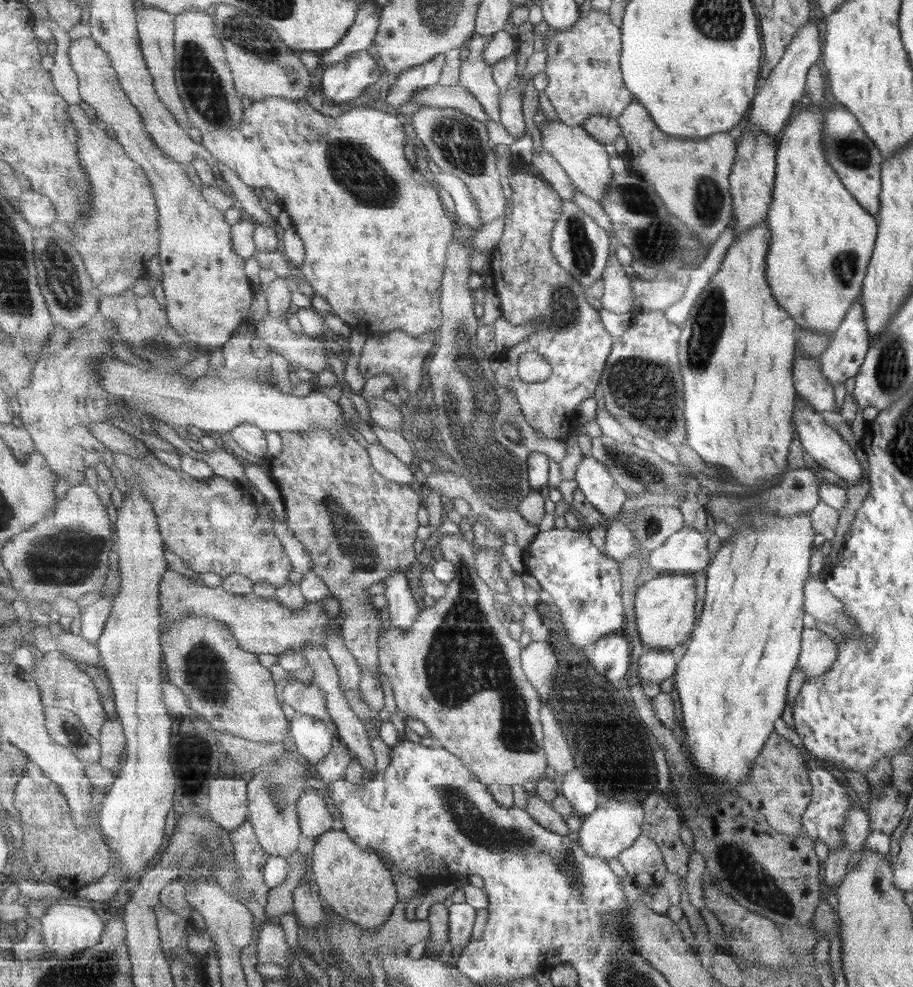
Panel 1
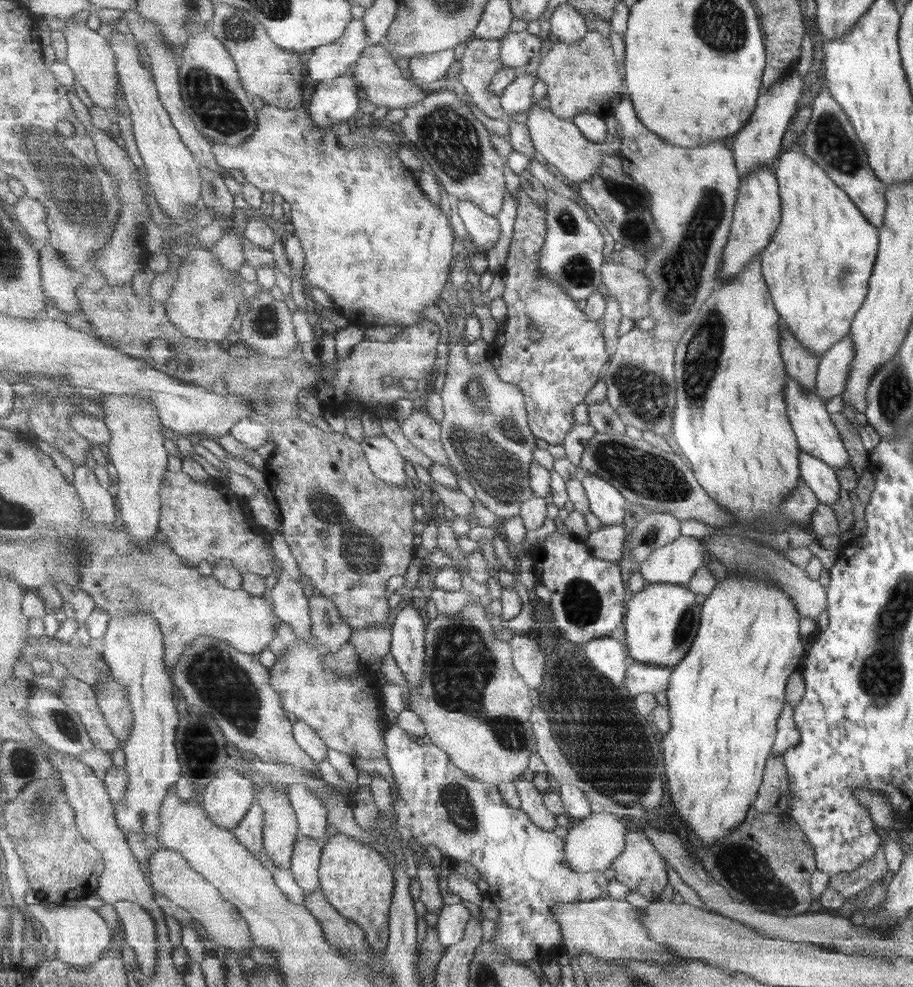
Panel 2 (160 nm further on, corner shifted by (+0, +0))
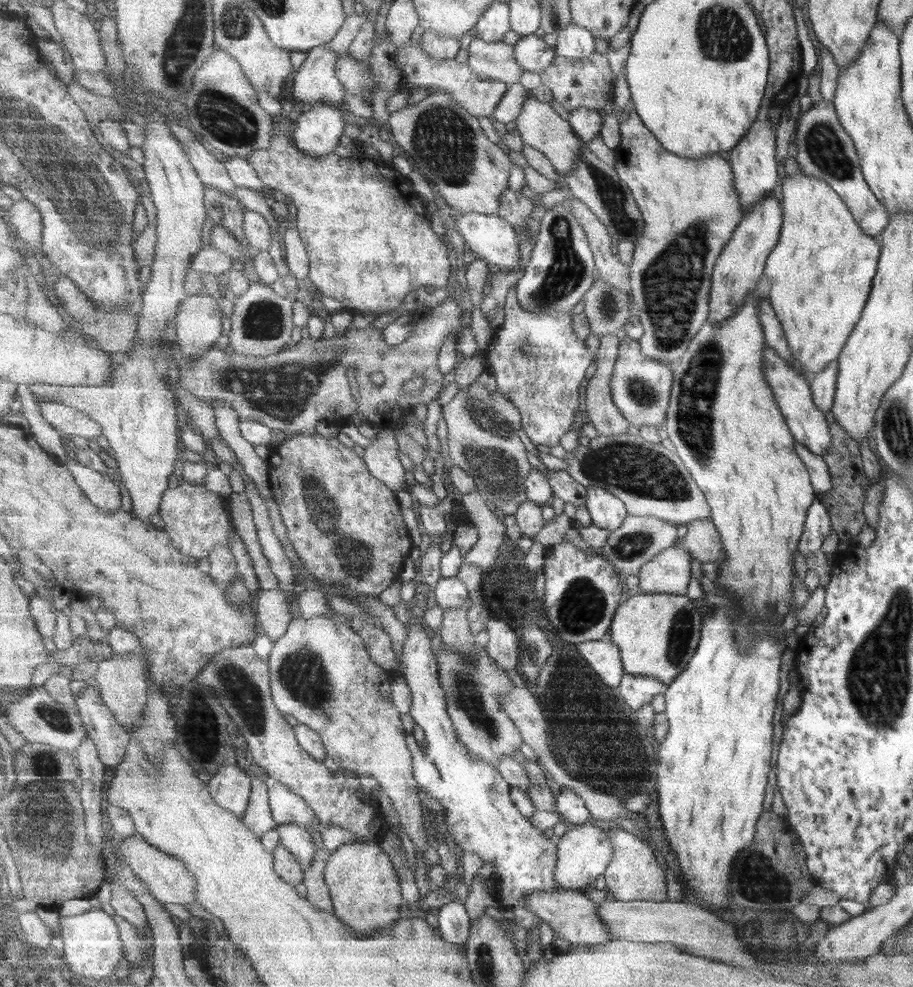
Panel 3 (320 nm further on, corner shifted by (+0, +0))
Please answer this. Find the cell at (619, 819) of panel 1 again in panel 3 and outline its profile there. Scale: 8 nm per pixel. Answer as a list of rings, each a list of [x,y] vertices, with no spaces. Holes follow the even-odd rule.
[[[594,822],[575,826],[557,840],[558,863],[555,872],[555,881],[564,891],[580,891],[583,886],[595,883],[601,875],[605,875],[609,863],[614,859],[614,848],[608,832],[604,832]]]

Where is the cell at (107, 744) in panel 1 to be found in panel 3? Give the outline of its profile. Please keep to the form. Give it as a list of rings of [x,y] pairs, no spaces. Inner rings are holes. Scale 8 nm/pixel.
[[[117,655],[109,660],[99,661],[96,682],[107,706],[114,712],[116,719],[125,727],[132,729],[144,723],[144,710],[148,701],[148,674],[146,664],[139,655]]]

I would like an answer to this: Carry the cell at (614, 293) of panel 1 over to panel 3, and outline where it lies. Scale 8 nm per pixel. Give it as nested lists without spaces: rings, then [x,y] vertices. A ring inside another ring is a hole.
[[[616,335],[600,340],[596,371],[590,378],[586,392],[586,412],[597,432],[605,436],[619,436],[629,432],[632,424],[621,414],[612,398],[611,379],[614,375],[618,350],[621,345]]]

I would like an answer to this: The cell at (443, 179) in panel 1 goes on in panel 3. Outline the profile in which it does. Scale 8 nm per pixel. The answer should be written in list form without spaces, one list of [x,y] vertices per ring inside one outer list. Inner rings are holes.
[[[479,212],[460,213],[457,222],[459,234],[464,237],[465,245],[468,245],[475,257],[498,265],[502,271],[513,272],[521,268],[521,256],[519,256],[519,240],[521,237],[515,232],[512,224],[501,218],[498,214],[491,215]]]

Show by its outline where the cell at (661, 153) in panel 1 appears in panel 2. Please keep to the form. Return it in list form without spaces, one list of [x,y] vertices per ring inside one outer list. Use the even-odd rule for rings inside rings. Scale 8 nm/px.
[[[629,96],[621,101],[614,116],[622,127],[622,143],[617,153],[622,171],[638,184],[641,183],[651,194],[651,214],[657,228],[665,236],[663,244],[657,250],[650,252],[650,256],[646,256],[647,268],[644,271],[653,285],[650,315],[657,321],[653,333],[661,342],[679,344],[681,336],[693,326],[701,306],[711,297],[711,292],[715,289],[713,278],[717,271],[717,261],[722,257],[725,242],[729,240],[727,236],[730,234],[729,222],[733,219],[734,204],[741,178],[734,164],[733,153],[725,146],[723,140],[697,148],[681,148],[669,144],[643,124]]]

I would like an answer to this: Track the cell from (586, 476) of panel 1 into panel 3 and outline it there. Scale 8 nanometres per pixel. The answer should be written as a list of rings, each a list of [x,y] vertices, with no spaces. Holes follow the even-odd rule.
[[[600,486],[588,489],[586,507],[591,513],[593,525],[610,531],[621,528],[629,515],[625,502]]]

